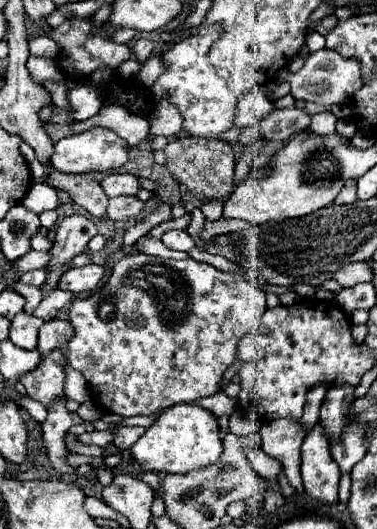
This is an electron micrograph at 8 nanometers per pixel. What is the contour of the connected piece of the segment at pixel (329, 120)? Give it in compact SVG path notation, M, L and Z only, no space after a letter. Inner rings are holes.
M319 112L311 116L309 130L317 134L331 134L335 132L335 124L337 124L337 116L333 112Z

